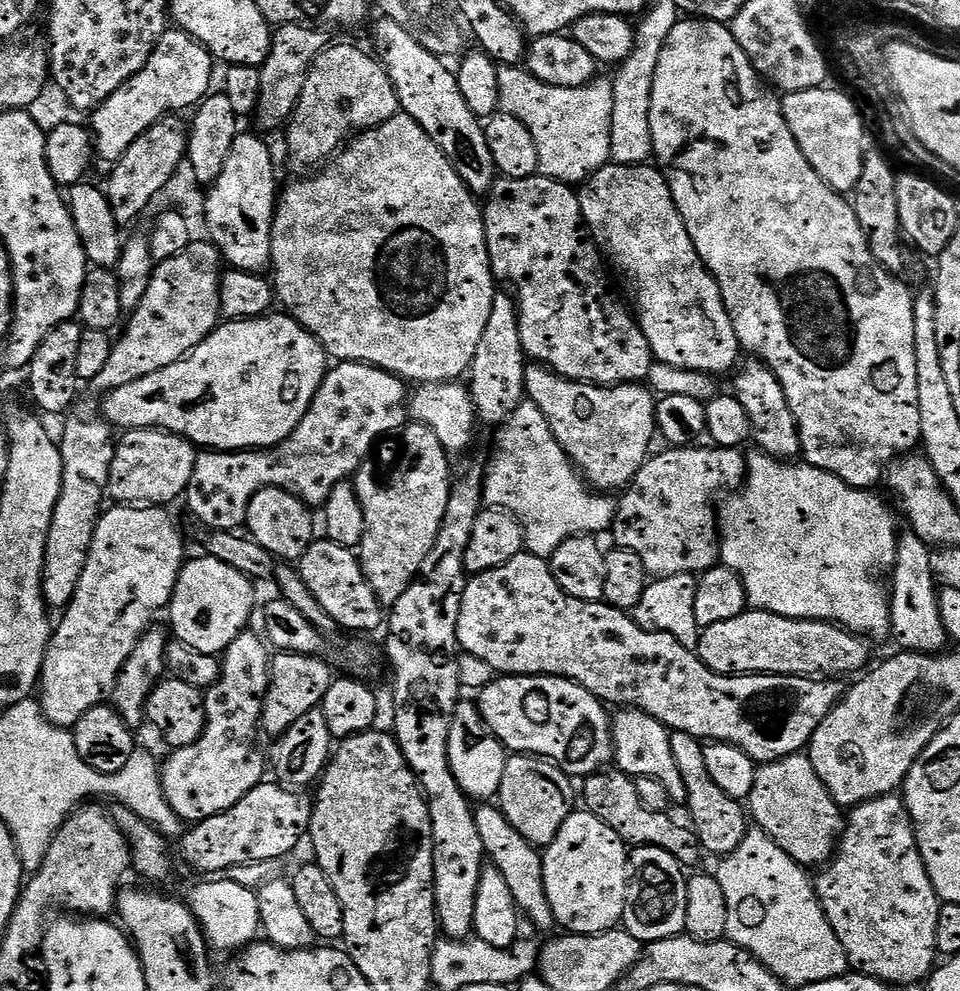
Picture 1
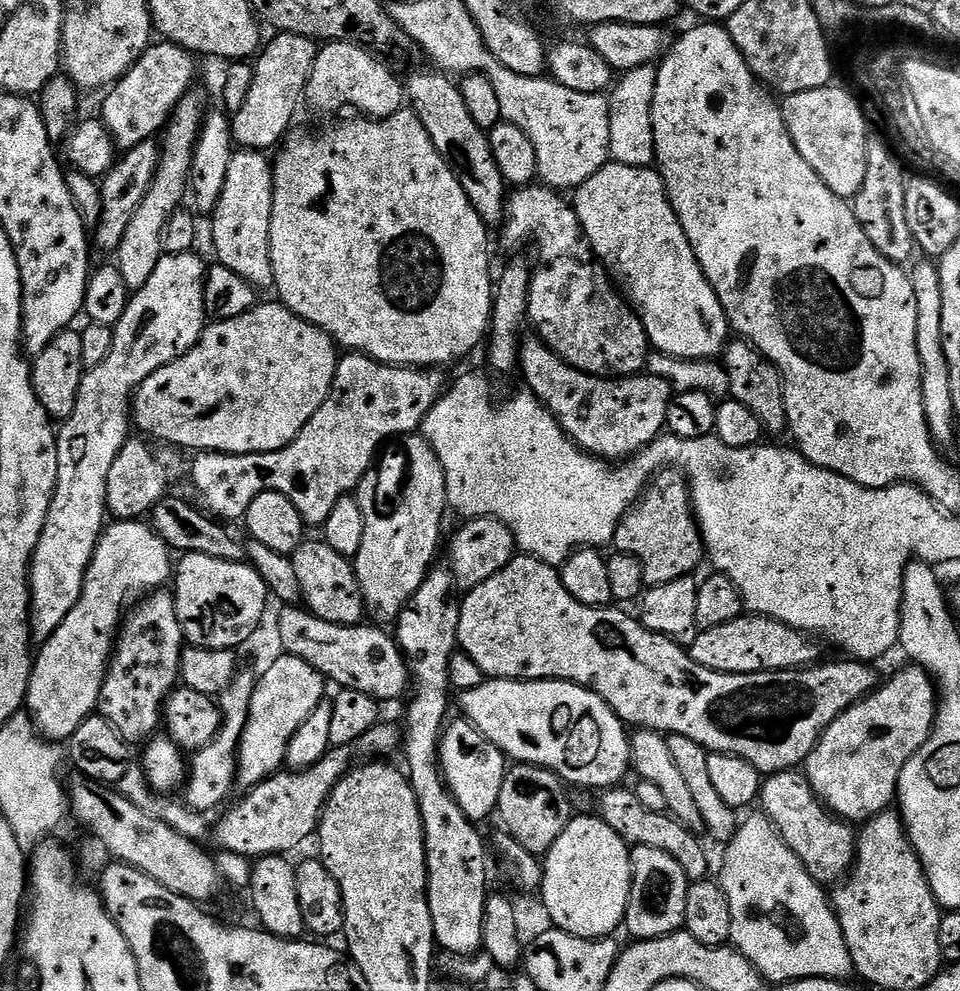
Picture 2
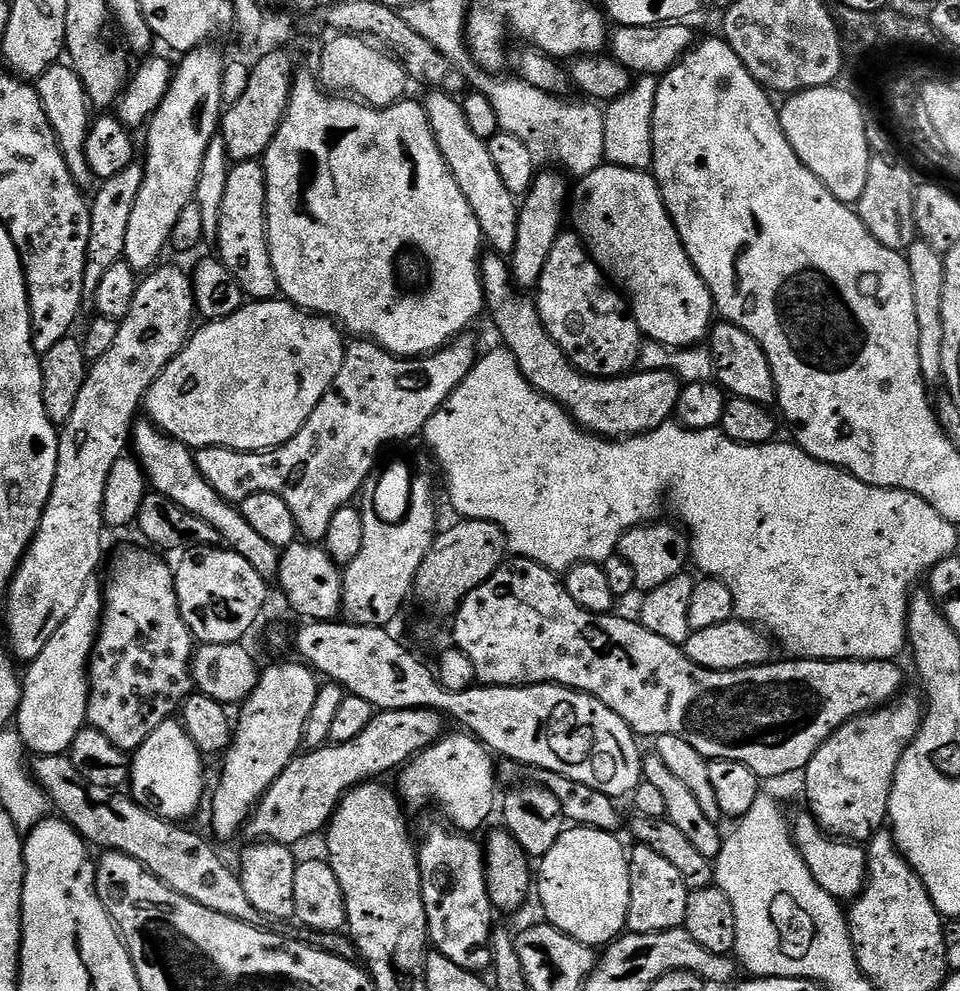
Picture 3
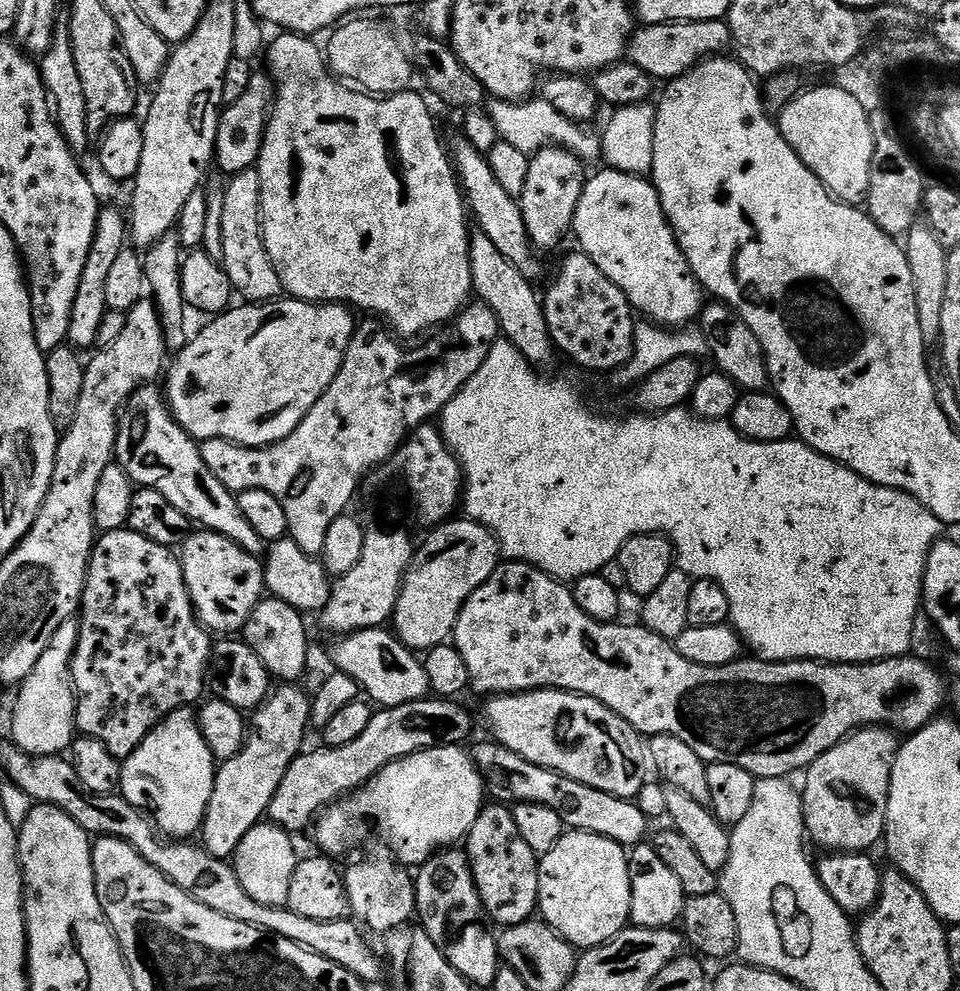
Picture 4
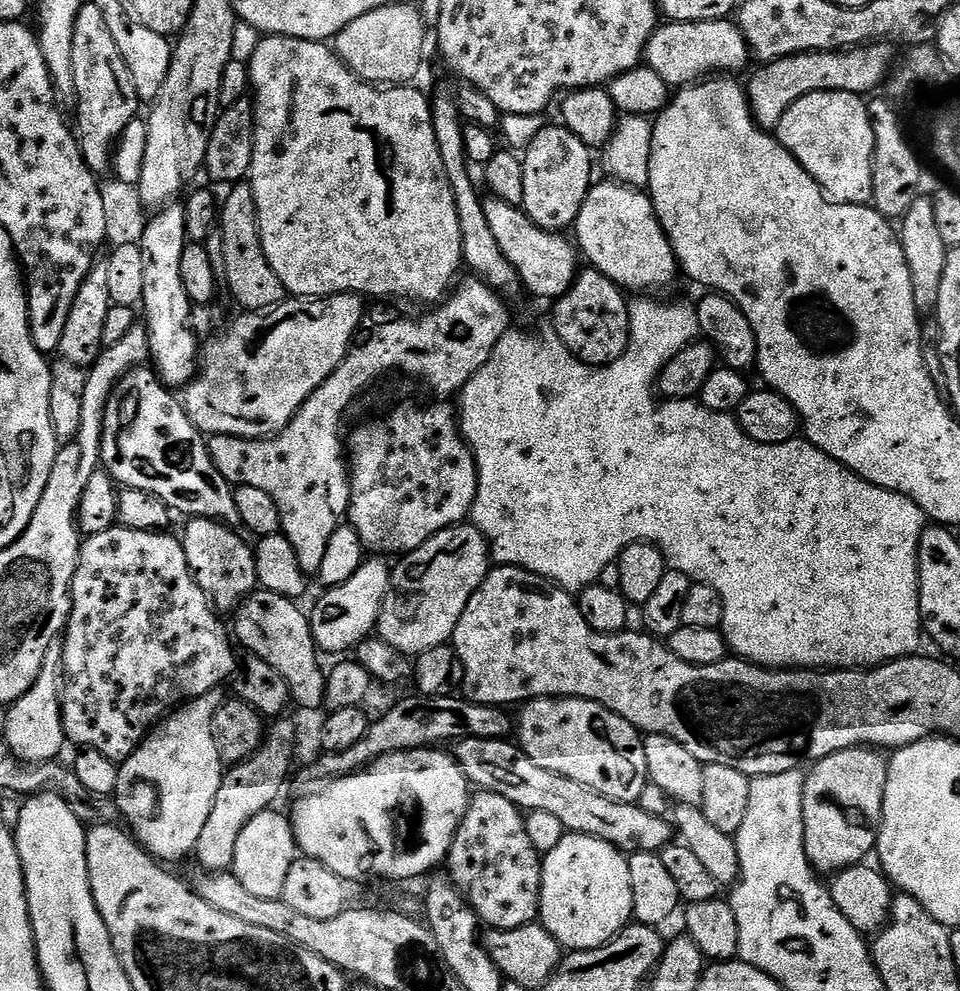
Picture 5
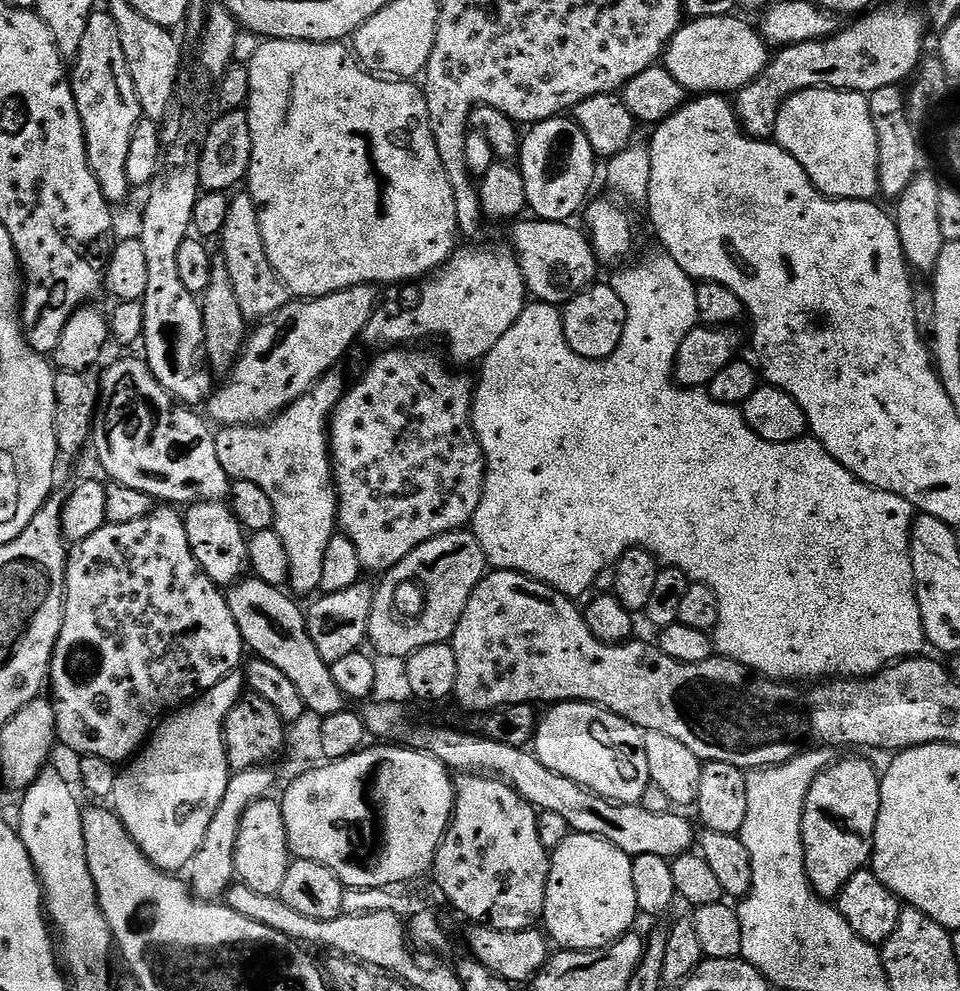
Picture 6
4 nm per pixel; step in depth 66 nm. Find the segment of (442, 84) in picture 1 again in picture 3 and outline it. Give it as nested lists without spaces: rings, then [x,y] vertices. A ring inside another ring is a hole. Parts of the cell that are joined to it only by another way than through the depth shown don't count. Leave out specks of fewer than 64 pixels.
[[[439,90],[429,91],[427,95],[428,100],[423,101],[423,106],[430,118],[438,150],[442,150],[442,158],[446,158],[450,166],[458,182],[458,190],[462,190],[462,198],[470,202],[470,210],[474,210],[474,218],[478,218],[481,237],[491,251],[501,254],[511,253],[512,247],[516,244],[518,204],[510,194],[510,190],[502,186],[502,177],[498,175],[498,170],[490,158],[487,140],[478,138],[478,134],[470,130],[470,122],[466,122],[463,103],[457,97]]]

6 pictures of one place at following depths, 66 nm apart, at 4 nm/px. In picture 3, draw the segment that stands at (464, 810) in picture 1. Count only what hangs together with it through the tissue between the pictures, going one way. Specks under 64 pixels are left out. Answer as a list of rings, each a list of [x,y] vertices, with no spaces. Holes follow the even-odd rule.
[[[447,823],[436,824],[424,836],[424,845],[421,843],[418,848],[420,857],[420,878],[422,880],[422,902],[426,908],[426,922],[428,923],[428,939],[431,947],[435,951],[440,952],[446,958],[450,958],[450,962],[455,962],[457,966],[462,966],[462,970],[467,972],[487,973],[492,966],[492,934],[494,931],[494,923],[492,924],[492,916],[494,917],[494,909],[490,898],[488,897],[488,883],[484,874],[484,851],[481,845],[475,844],[475,839],[469,838],[465,833],[449,826]]]

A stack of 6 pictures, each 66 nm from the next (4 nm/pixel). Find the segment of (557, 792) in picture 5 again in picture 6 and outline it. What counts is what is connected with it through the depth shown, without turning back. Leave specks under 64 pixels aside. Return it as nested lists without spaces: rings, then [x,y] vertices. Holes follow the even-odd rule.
[[[384,700],[381,704],[372,704],[368,702],[363,705],[362,715],[364,725],[368,727],[369,737],[375,738],[380,742],[395,742],[400,746],[417,748],[419,752],[430,754],[438,758],[453,773],[456,774],[483,774],[485,776],[494,776],[496,779],[509,784],[523,800],[532,805],[533,808],[540,812],[549,812],[558,814],[561,818],[566,818],[569,829],[573,833],[581,832],[602,838],[618,850],[622,850],[627,856],[641,856],[642,854],[658,854],[663,860],[669,862],[676,859],[677,856],[684,855],[694,844],[694,832],[692,836],[692,824],[684,816],[679,816],[676,810],[666,814],[650,814],[650,810],[641,808],[639,804],[614,804],[607,800],[605,796],[597,796],[596,793],[588,791],[578,782],[566,778],[562,774],[552,772],[528,748],[515,748],[514,746],[502,746],[502,742],[494,742],[479,734],[467,736],[464,732],[459,732],[456,728],[447,728],[444,724],[412,724],[408,721],[408,712],[400,704],[395,704],[392,700]]]

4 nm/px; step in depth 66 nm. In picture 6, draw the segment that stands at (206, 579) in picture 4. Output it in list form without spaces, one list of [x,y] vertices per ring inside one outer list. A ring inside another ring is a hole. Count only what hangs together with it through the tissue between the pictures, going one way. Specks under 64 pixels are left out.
[[[198,500],[187,505],[183,513],[186,526],[186,538],[190,538],[190,552],[193,560],[198,562],[200,569],[207,574],[217,586],[231,586],[243,579],[249,571],[248,566],[248,536],[238,518],[227,503],[219,500]]]

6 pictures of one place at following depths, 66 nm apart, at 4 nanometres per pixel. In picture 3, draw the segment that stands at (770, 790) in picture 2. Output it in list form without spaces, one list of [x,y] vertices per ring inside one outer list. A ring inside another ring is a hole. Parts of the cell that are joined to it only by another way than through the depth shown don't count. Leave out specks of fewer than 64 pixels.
[[[801,810],[790,820],[792,829],[792,841],[796,844],[798,854],[802,854],[802,862],[806,862],[806,870],[814,874],[814,882],[826,890],[834,899],[841,902],[851,902],[860,895],[864,889],[864,883],[868,880],[868,854],[859,843],[849,842],[828,835],[811,812]]]

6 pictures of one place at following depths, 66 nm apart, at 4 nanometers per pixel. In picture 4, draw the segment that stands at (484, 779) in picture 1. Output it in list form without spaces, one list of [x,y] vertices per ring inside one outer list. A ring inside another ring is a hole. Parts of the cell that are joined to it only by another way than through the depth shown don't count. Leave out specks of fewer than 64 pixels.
[[[442,744],[438,748],[422,750],[401,760],[390,762],[374,778],[370,778],[347,798],[337,800],[325,808],[314,824],[319,851],[332,858],[341,858],[351,848],[364,844],[368,835],[375,830],[388,843],[387,851],[405,866],[419,866],[441,850],[451,849],[465,839],[468,831],[478,820],[478,814],[486,806],[486,789],[476,763],[467,751],[455,744]]]

